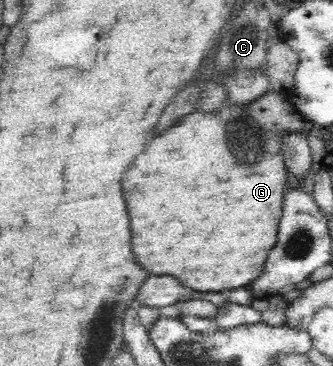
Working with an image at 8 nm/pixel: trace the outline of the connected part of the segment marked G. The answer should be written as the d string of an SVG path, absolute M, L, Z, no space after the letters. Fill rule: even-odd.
M270 90L263 97L259 97L257 101L251 103L251 105L243 105L241 107L240 105L229 104L221 107L217 113L191 113L191 115L185 115L179 125L175 125L175 127L167 129L163 135L155 137L135 157L131 169L121 177L121 189L123 189L127 213L129 213L129 223L131 223L129 225L131 227L131 245L133 245L133 255L137 259L137 265L141 265L149 275L171 275L171 277L179 279L181 285L185 285L185 287L189 287L193 291L227 293L230 289L247 288L249 283L253 279L257 279L257 275L263 271L265 257L267 257L269 249L275 247L277 241L277 225L279 225L279 220L282 216L283 195L285 195L286 182L288 180L288 169L279 149L281 143L280 135L289 130L301 130L307 135L309 131L316 128L317 125L304 115L301 115L295 109L295 106L289 103L285 93Z

